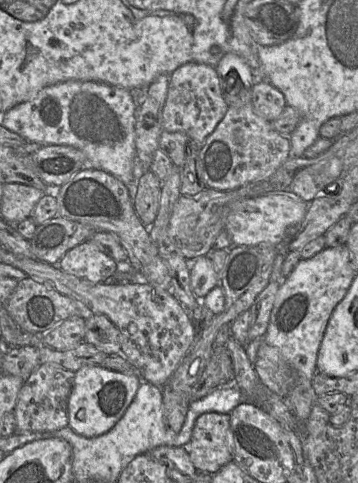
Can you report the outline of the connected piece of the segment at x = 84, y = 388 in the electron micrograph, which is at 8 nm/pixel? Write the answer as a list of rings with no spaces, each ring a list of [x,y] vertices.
[[[87,365],[75,372],[74,384],[68,400],[68,426],[84,437],[100,436],[122,418],[144,382],[136,373],[123,374],[101,365]]]

